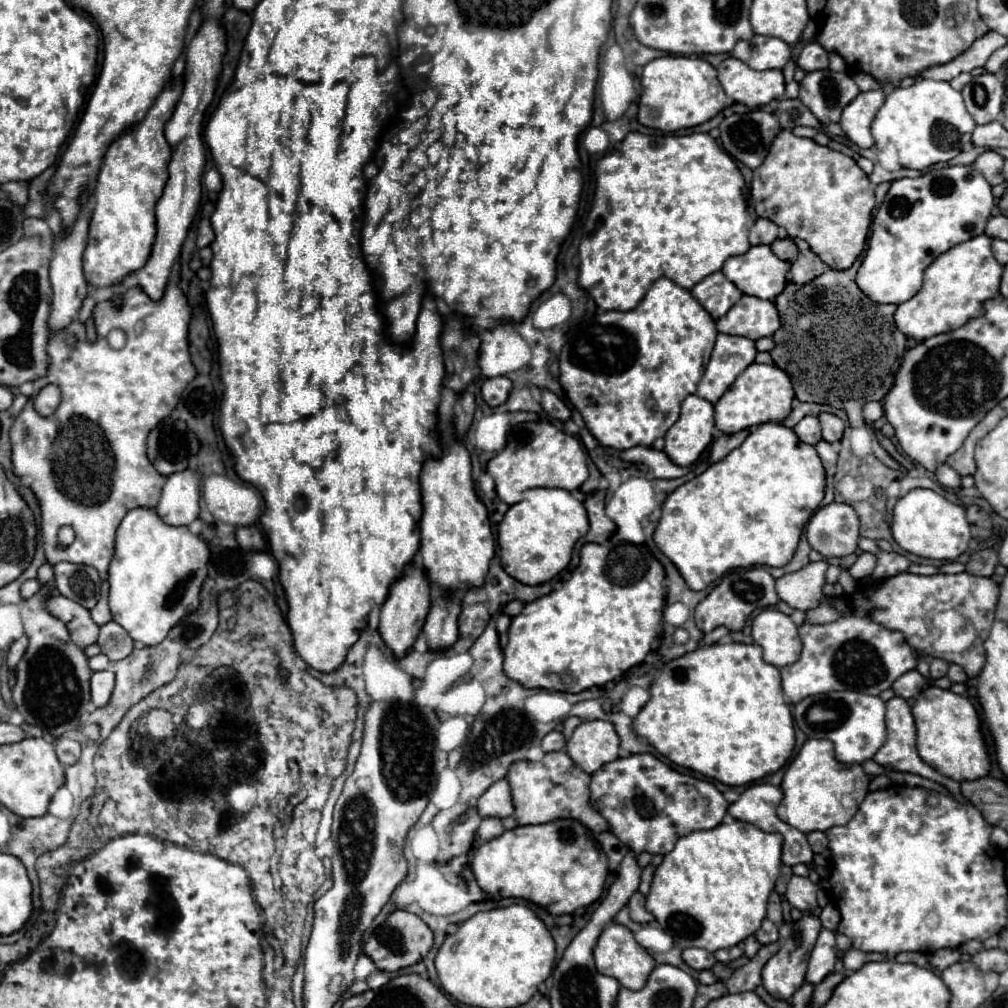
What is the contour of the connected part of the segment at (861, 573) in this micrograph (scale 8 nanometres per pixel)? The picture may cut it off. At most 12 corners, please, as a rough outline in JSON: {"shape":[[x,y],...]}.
{"shape":[[863,552],[849,568],[857,580],[873,574],[877,556]]}

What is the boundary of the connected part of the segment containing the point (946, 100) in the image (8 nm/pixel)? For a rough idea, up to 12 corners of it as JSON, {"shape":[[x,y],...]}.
{"shape":[[949,82],[893,88],[875,146],[925,170],[971,142],[975,122]]}

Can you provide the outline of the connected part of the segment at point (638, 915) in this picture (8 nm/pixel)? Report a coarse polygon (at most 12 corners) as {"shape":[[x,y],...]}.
{"shape":[[635,892],[629,906],[631,920],[649,924],[655,918],[645,910],[645,896]]}

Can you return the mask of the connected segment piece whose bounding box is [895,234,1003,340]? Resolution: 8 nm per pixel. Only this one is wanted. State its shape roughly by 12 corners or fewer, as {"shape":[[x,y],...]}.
{"shape":[[987,234],[953,246],[897,306],[897,328],[925,340],[955,330],[999,294]]}

